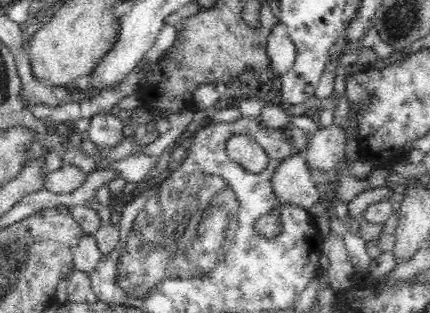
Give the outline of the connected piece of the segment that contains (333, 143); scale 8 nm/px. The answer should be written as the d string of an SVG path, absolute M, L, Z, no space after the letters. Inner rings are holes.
M332 124L320 129L309 138L307 148L302 152L306 156L309 170L317 176L318 171L330 171L344 155L346 132Z

